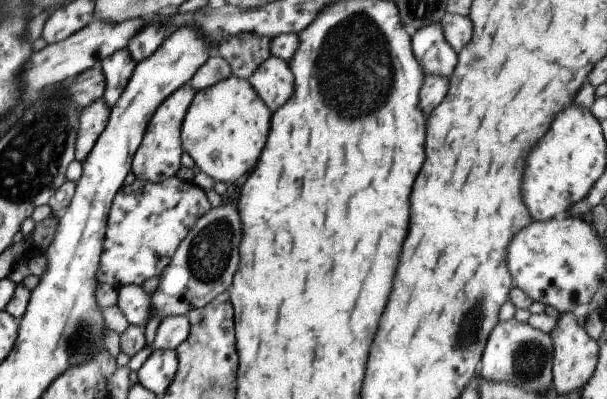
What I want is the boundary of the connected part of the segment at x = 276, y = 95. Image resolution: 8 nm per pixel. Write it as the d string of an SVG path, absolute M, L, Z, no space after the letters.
M273 56L265 60L248 81L272 113L291 98L295 86L289 63Z

